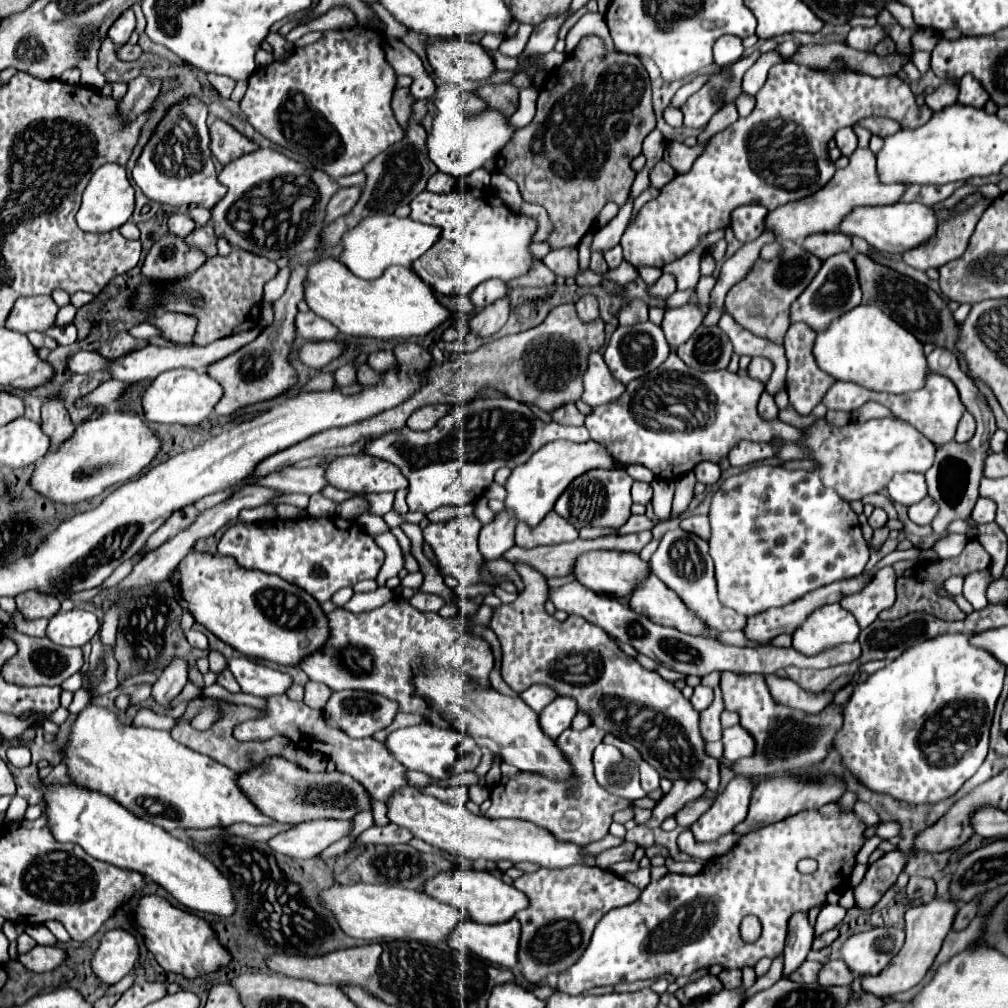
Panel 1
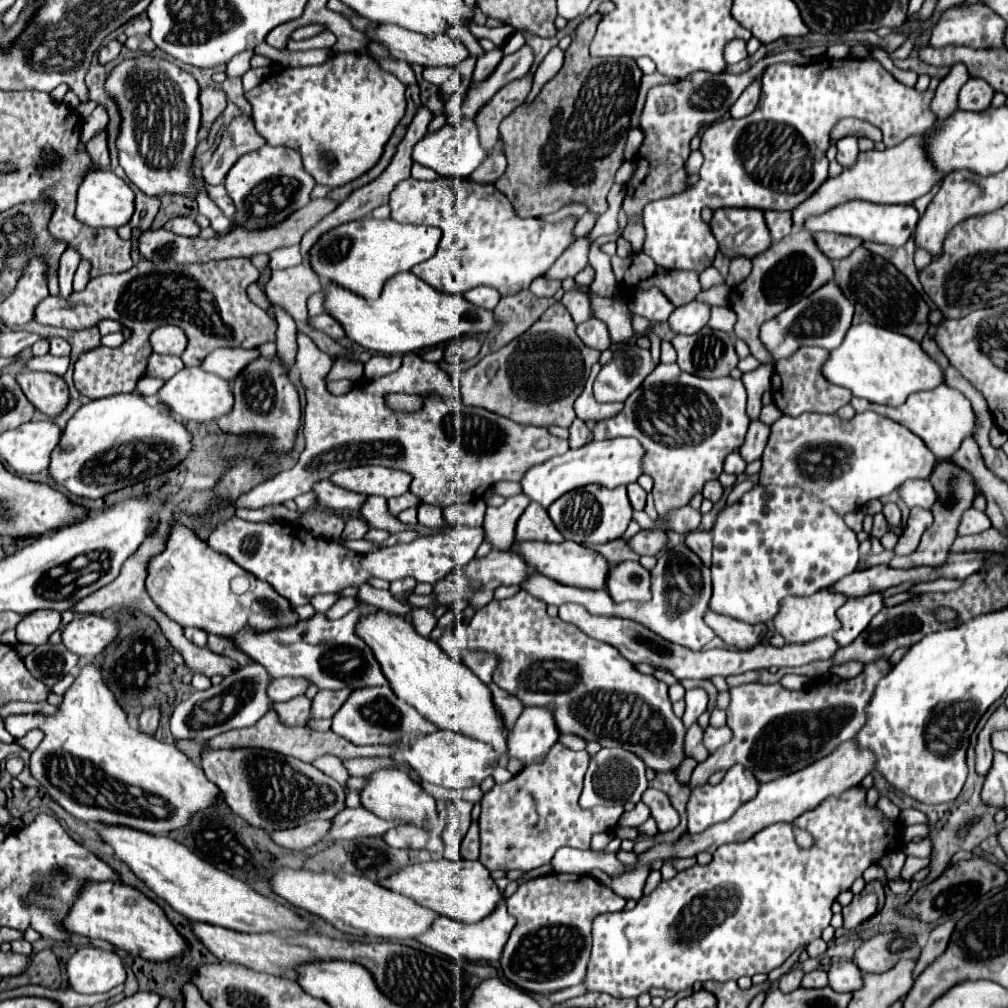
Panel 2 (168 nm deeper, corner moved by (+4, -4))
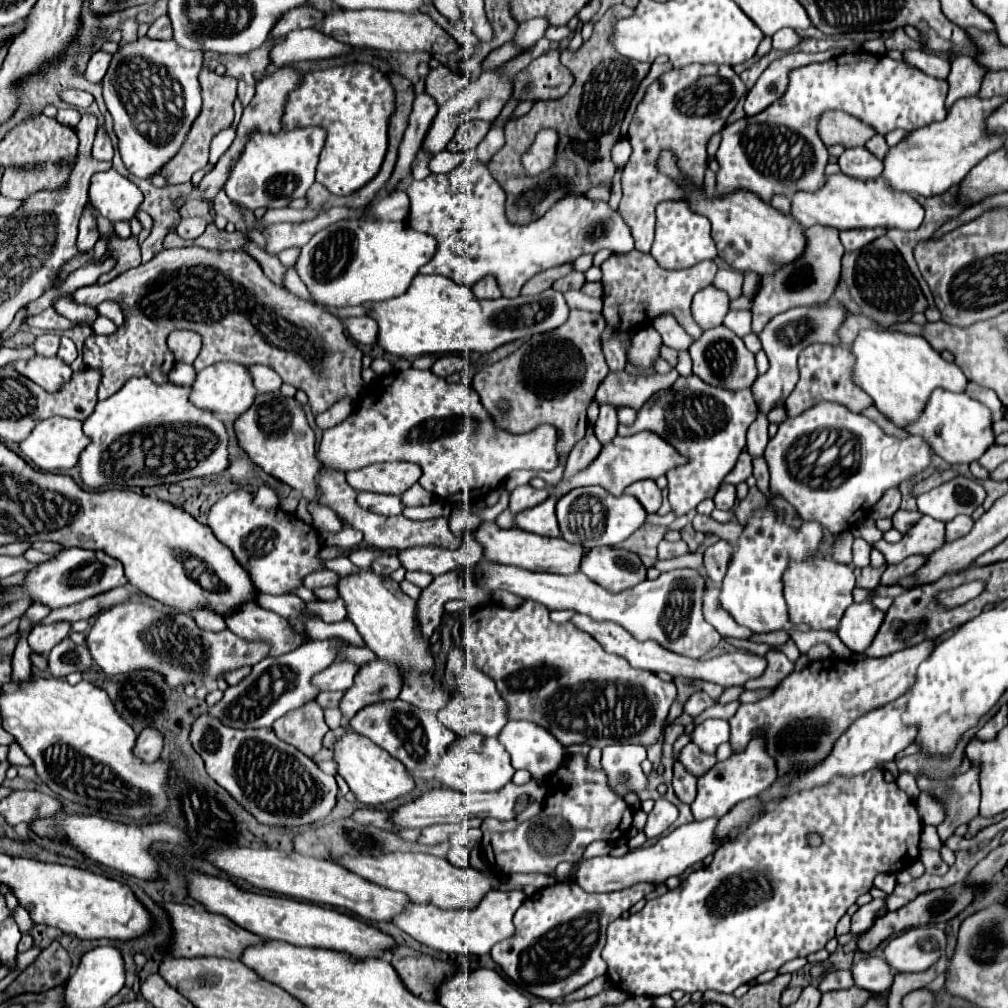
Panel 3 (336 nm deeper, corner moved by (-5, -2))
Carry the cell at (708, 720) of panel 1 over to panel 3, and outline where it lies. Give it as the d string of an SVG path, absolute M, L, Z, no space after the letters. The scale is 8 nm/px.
M692 742L686 744L678 756L678 760L686 766L686 770L690 770L694 776L702 776L706 770L710 770L716 764L716 758L710 754L704 754L702 750L698 750L698 746L694 746Z

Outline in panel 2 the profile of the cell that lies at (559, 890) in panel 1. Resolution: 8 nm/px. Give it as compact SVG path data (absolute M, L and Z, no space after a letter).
M549 874L529 880L517 888L513 896L507 898L509 912L517 918L517 924L501 952L501 970L505 978L519 988L535 994L551 994L585 980L587 962L591 956L591 922L595 916L605 912L619 912L625 908L625 898L617 896L611 888L599 884L595 878L583 874Z

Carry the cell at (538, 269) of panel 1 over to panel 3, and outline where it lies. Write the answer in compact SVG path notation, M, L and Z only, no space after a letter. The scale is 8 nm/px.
M572 272L572 274L556 280L552 288L558 290L558 292L568 292L568 290L578 290L578 288L582 288L582 284L584 284L584 274L582 274L582 272Z

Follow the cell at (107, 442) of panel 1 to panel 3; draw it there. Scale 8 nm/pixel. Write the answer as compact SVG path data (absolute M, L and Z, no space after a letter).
M130 378L112 398L98 402L94 412L84 420L84 434L90 438L90 444L78 460L82 482L94 490L102 486L158 486L222 472L228 466L226 428L208 410L196 408L188 400L188 394L190 388L170 382L154 384L148 378Z

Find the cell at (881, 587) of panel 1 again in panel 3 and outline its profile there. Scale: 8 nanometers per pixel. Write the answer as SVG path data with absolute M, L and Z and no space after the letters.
M870 600L862 604L852 604L842 616L838 636L854 654L862 654L866 646L870 646L870 642L874 640L874 634L878 632L882 620L884 612L874 608Z

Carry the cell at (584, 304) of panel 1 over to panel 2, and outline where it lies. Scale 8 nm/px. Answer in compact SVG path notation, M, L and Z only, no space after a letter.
M597 318L579 324L577 326L577 336L583 340L585 346L595 348L599 352L611 348L611 338L609 338L609 332L607 332L607 324L597 320Z

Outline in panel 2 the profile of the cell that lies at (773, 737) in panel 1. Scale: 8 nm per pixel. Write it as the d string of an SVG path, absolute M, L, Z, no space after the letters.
M881 658L865 664L859 676L841 680L839 684L815 682L803 690L787 690L781 684L755 682L731 688L727 726L731 728L733 736L729 744L709 754L709 758L693 770L689 788L701 786L707 782L711 772L727 770L735 762L749 768L759 782L771 782L825 758L829 752L833 752L833 748L853 738L863 728L867 720L865 710L875 686L891 668L891 662Z

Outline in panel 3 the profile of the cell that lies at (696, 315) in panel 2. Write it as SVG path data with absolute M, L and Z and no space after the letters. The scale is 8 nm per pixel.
M708 286L700 290L692 300L692 318L702 330L710 330L714 326L720 326L726 312L728 312L728 294Z

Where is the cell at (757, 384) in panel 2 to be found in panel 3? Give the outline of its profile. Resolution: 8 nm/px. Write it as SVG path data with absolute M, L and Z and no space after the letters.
M758 412L756 420L748 428L746 440L748 440L746 448L748 448L750 456L762 456L764 454L764 448L768 444L768 416L764 412Z

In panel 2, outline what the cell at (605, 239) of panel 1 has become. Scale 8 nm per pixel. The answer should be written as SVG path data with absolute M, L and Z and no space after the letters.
M577 238L567 252L563 252L563 256L549 268L549 272L545 272L547 280L563 280L563 278L573 278L577 272L581 272L587 266L587 254L589 254L589 242L585 238Z

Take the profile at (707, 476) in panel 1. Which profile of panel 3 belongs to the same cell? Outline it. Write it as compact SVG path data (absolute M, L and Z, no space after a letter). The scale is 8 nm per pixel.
M722 484L714 496L714 502L716 502L716 508L720 510L732 510L736 502L736 488L732 484Z

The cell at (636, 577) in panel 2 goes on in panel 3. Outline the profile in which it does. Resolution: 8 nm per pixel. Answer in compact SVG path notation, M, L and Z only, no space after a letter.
M612 546L588 550L580 570L610 592L622 592L644 582L648 572L638 554Z

